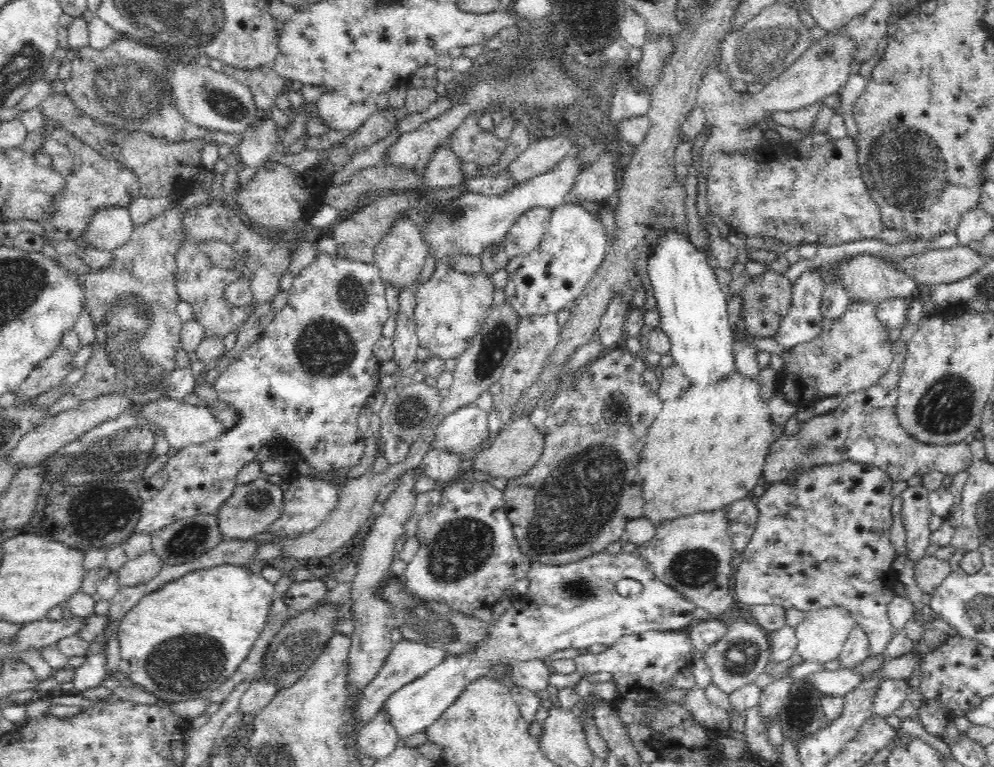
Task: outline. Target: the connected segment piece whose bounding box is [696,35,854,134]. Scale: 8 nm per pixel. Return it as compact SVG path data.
M825 35L822 40L806 50L799 60L788 67L778 78L762 86L756 94L735 92L731 89L731 80L719 70L719 64L709 68L700 86L696 105L704 111L705 118L712 120L714 127L730 130L736 126L738 132L746 132L752 128L764 129L766 122L777 113L788 113L807 108L822 102L822 99L834 93L840 94L850 76L850 52L854 43L843 36L832 38Z

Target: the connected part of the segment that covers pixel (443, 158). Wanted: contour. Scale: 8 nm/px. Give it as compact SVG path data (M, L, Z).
M441 145L432 162L424 170L426 177L425 186L431 188L448 188L459 186L466 182L464 171L462 170L462 161L452 152L451 149L445 149Z

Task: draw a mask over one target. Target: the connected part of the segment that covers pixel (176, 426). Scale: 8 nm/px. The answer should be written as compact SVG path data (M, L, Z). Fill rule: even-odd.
M162 397L156 401L150 401L141 408L132 408L132 411L144 411L146 417L164 427L164 433L170 441L170 446L176 449L186 448L190 445L199 445L205 442L215 441L227 432L222 420L218 420L212 415L208 406L198 406L184 401L178 401L167 397Z

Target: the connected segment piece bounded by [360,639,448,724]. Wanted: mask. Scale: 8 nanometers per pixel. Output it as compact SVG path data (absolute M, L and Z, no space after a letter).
M402 639L397 644L394 644L393 649L390 650L388 661L380 672L379 677L374 678L374 682L364 690L364 700L362 701L362 710L360 710L360 713L362 713L362 724L368 720L368 717L378 707L384 705L394 692L398 692L400 688L406 686L412 680L424 676L424 674L428 673L428 670L432 670L432 668L442 664L447 655L448 652L444 649L426 646L418 642L406 642Z

